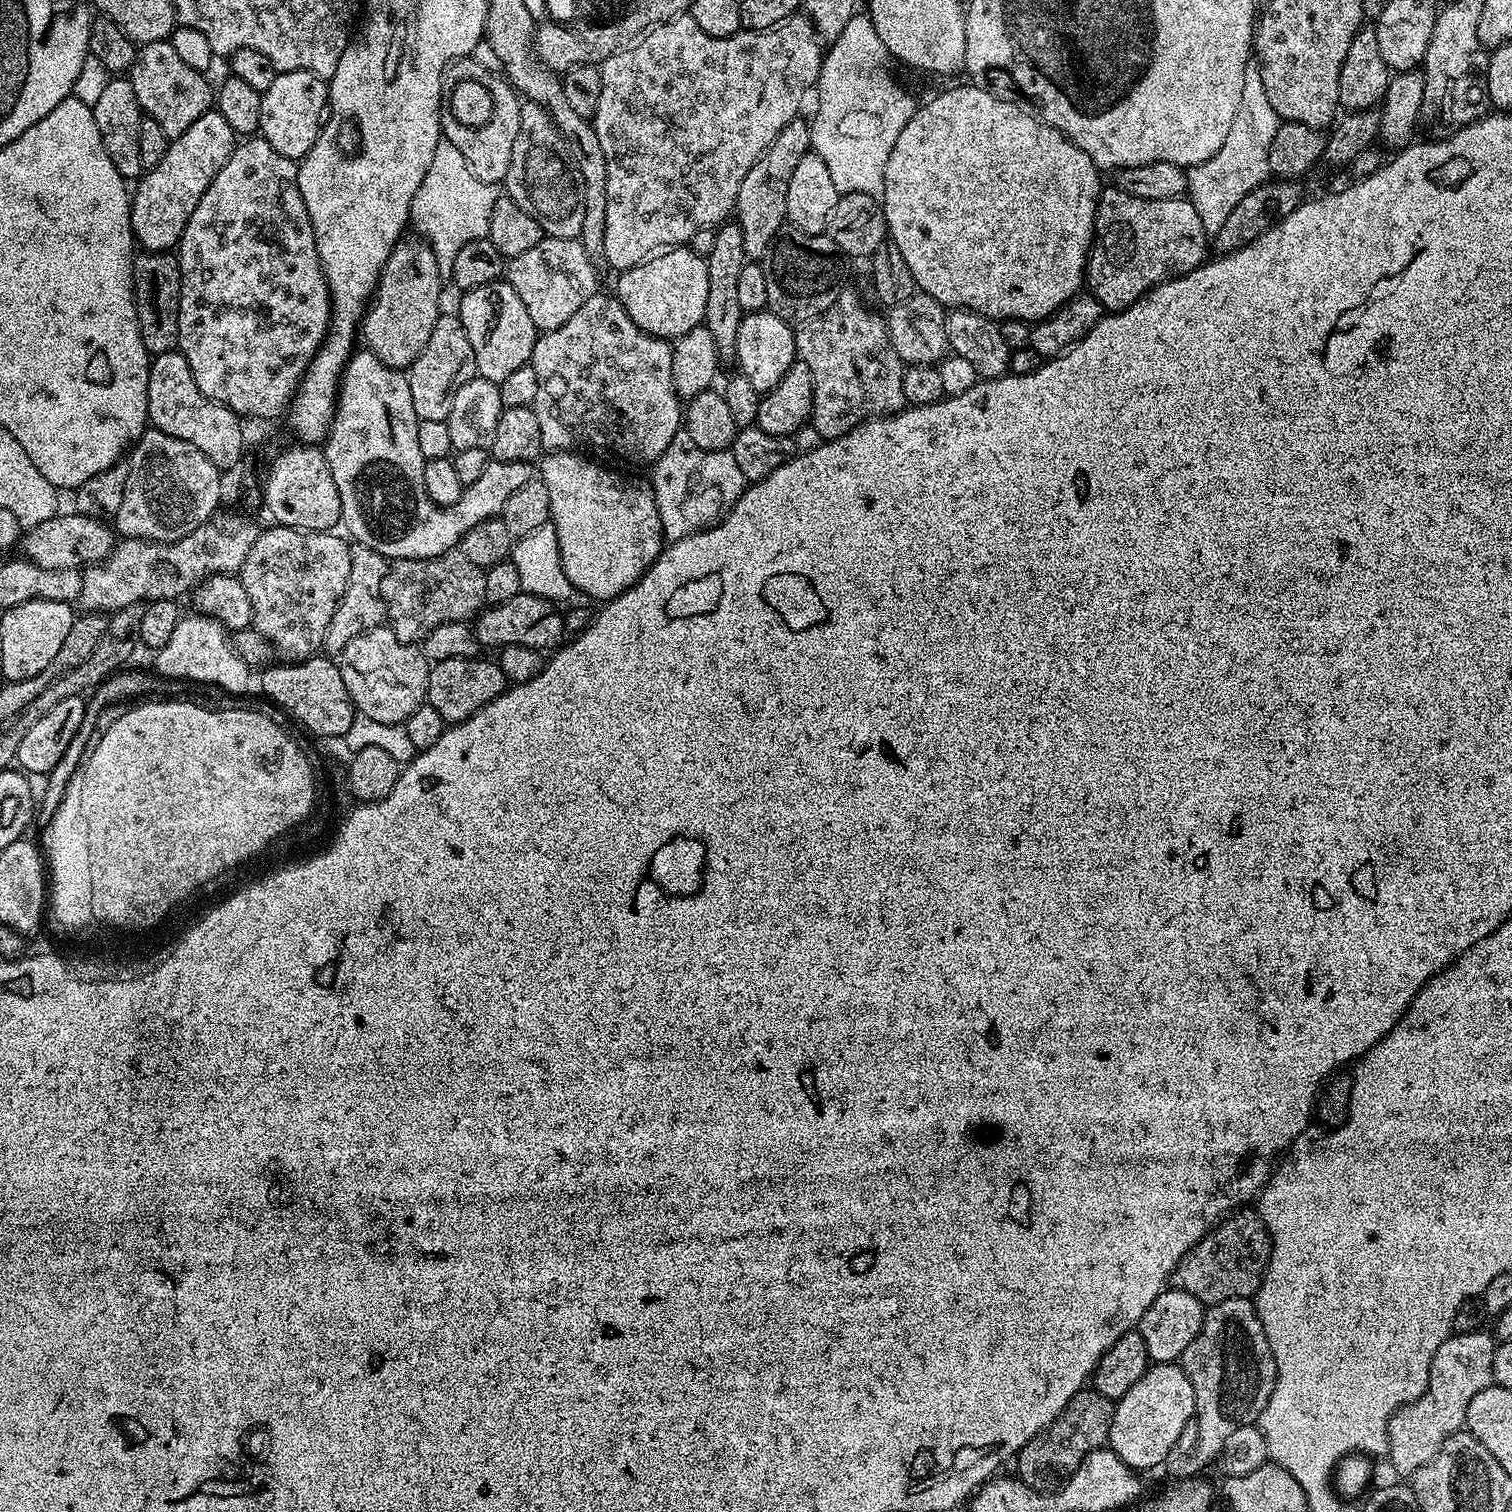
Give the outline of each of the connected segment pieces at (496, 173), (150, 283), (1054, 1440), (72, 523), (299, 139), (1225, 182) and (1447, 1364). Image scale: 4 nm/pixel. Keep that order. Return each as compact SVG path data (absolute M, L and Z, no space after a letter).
M468 58L468 70L472 76L480 76L480 86L486 86L487 93L493 98L493 114L488 122L480 128L471 128L463 125L454 118L449 110L441 111L440 130L443 139L452 143L466 158L470 174L487 184L499 185L507 181L510 162L514 154L514 142L518 138L520 129L521 97L515 88L503 75L497 74L493 69L482 66L475 58Z
M141 251L132 261L132 289L136 299L138 330L142 334L142 346L152 356L177 347L178 310L180 309L180 262L171 251Z
M1082 1390L1066 1402L1066 1410L1058 1414L1055 1422L1035 1436L1014 1457L1015 1475L1033 1486L1047 1478L1051 1472L1070 1474L1084 1459L1086 1454L1105 1447L1108 1444L1108 1431L1112 1425L1112 1410L1114 1402L1094 1390Z
M57 514L46 522L38 522L38 526L27 529L21 535L18 545L19 551L24 551L21 552L23 559L46 570L80 570L89 564L105 560L118 543L113 525L95 516L71 515Z
M302 70L277 72L270 90L261 92L260 101L262 114L259 135L270 142L278 154L297 162L303 160L310 146L314 146L330 111L330 88L325 77Z
M1250 66L1244 75L1238 114L1234 114L1234 123L1226 133L1226 142L1222 142L1218 154L1187 169L1186 199L1194 206L1205 232L1215 234L1222 230L1222 222L1226 222L1230 210L1234 210L1234 206L1238 206L1238 202L1242 202L1250 190L1269 179L1270 142L1274 142L1274 134L1278 134L1281 122L1274 106L1270 106L1270 98L1266 98L1266 86L1262 86L1260 69Z
M1491 1331L1488 1332L1461 1332L1442 1342L1430 1362L1426 1390L1413 1404L1399 1408L1390 1418L1386 1456L1392 1459L1393 1470L1404 1475L1401 1477L1411 1477L1413 1472L1436 1457L1446 1438L1464 1428L1466 1406L1470 1406L1470 1398L1474 1398L1478 1390L1486 1390L1494 1383L1492 1367L1498 1340Z

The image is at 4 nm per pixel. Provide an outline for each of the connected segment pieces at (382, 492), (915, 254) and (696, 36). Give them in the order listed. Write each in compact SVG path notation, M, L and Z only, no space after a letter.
M367 350L353 351L344 375L340 377L340 390L336 397L336 413L328 435L322 444L330 474L334 474L334 486L338 486L340 519L348 527L347 535L357 544L364 544L370 550L378 550L389 561L429 560L443 556L459 545L460 539L478 522L499 517L504 510L506 498L526 482L534 479L534 468L529 462L502 462L489 459L486 470L478 482L465 487L462 498L454 506L438 506L426 494L422 482L425 458L418 447L418 426L420 421L414 414L414 402L410 398L410 382L401 369L386 366L382 358Z
M965 82L961 88L948 88L938 93L933 100L921 103L910 122L902 126L902 134L898 134L894 150L890 150L882 203L889 237L896 243L898 250L902 250L902 258L906 258L906 266L910 266L910 274L914 274L916 287L923 295L934 298L945 309L969 308L971 312L981 312L997 322L1035 322L1045 320L1057 312L1085 287L1088 254L1092 251L1092 238L1096 231L1096 204L1100 201L1102 191L1101 173L1096 163L1077 144L1071 144L1062 133L1041 122L1031 111L1023 112L1018 105L1012 103L1016 102L997 96L987 88L978 88L971 82Z
M681 14L673 20L666 20L663 24L655 25L639 42L633 43L631 46L625 47L623 50L615 52L615 54L599 65L600 77L602 78L602 86L598 94L598 104L595 112L592 113L590 119L593 126L596 127L598 134L598 142L602 142L602 154L606 154L606 242L604 243L603 259L608 259L608 264L612 268L616 268L617 273L622 273L628 268L632 268L635 264L643 264L653 254L659 253L661 250L671 249L673 246L684 246L689 243L693 234L699 228L708 225L716 226L719 220L724 220L733 215L736 207L736 199L738 198L738 190L742 186L742 178L746 178L746 174L750 174L750 166L754 166L754 162L758 162L758 158L770 146L770 142L774 142L774 138L778 138L778 134L782 130L782 126L786 126L791 120L797 119L801 115L800 107L804 104L804 91L815 89L816 80L820 77L820 61L822 59L822 41L816 35L816 27L813 26L811 20L804 14L793 14L788 17L787 21L778 28L767 28L761 32L750 32L741 30L732 36L726 38L710 38L710 34L702 34L698 22L694 22L694 18L690 14Z

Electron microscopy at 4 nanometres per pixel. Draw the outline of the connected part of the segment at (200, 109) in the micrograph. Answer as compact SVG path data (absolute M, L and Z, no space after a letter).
M171 39L139 45L130 69L140 111L154 118L170 138L186 134L186 130L190 130L190 126L194 126L194 122L213 107L214 88L208 85L208 78L205 73L194 70L194 66L186 66L186 62L182 62Z

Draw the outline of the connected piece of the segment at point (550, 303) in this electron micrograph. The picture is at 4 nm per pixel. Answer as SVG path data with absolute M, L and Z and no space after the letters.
M549 236L540 240L538 246L530 246L530 250L507 261L507 282L518 290L518 298L522 298L537 333L564 326L581 309L582 304L598 292L596 268L592 260L593 253L585 250L579 239L563 240Z

